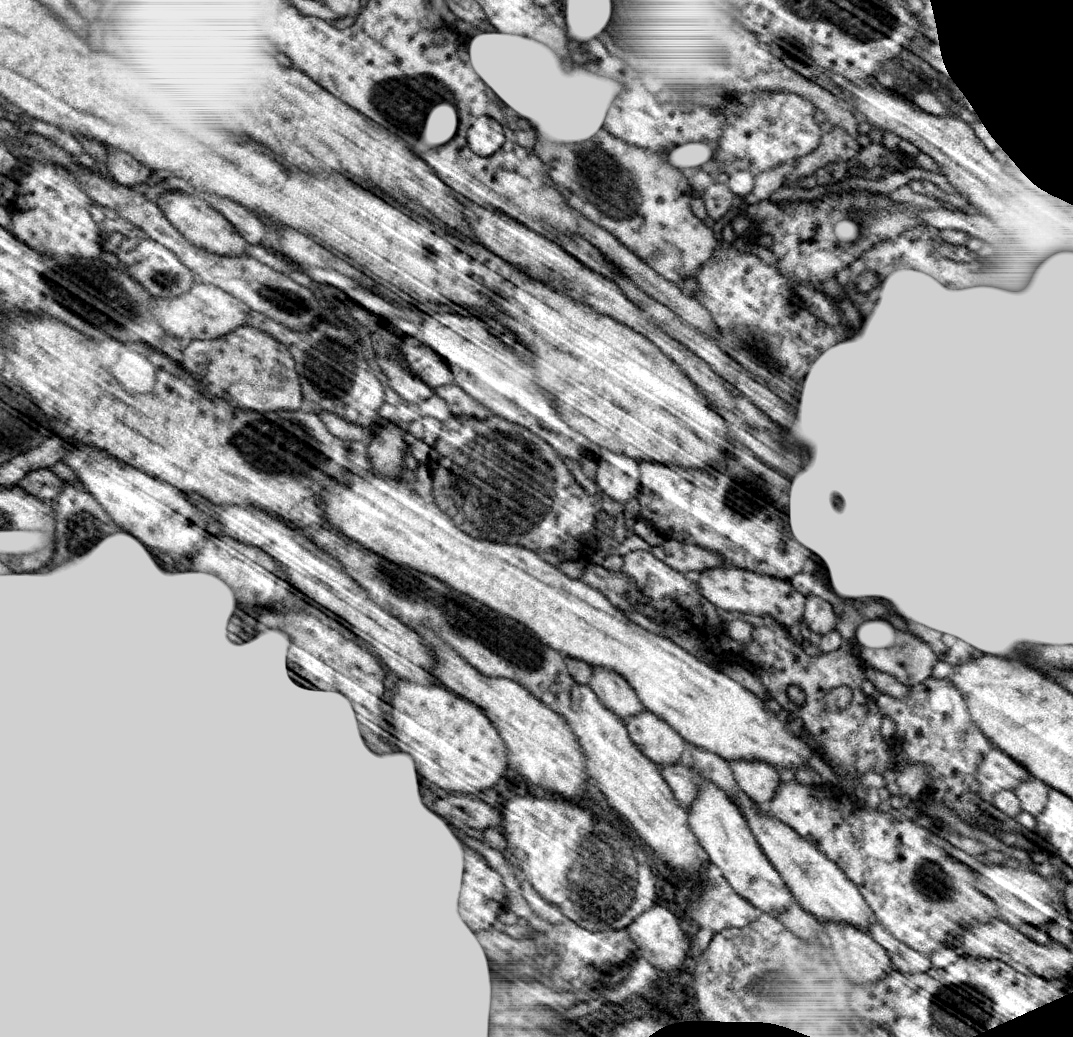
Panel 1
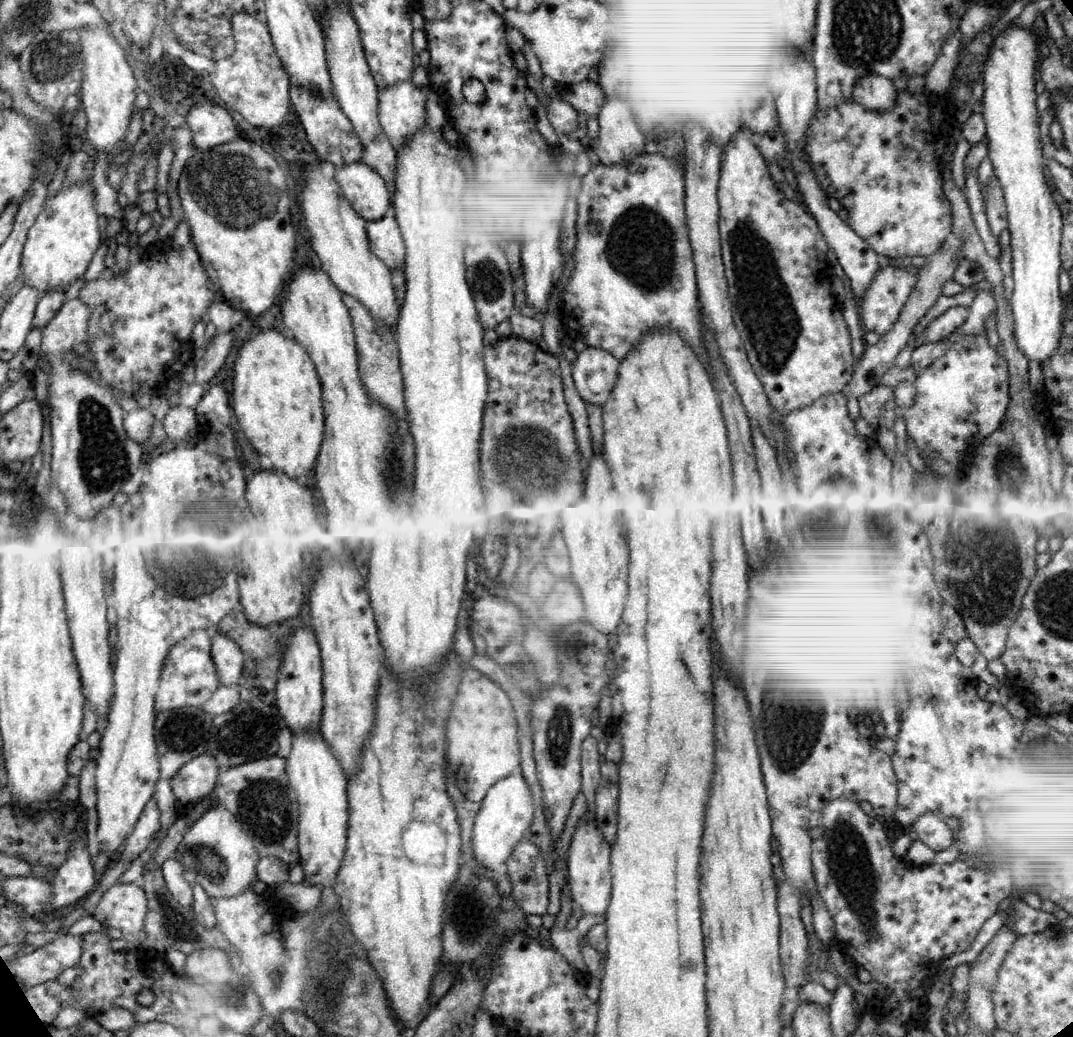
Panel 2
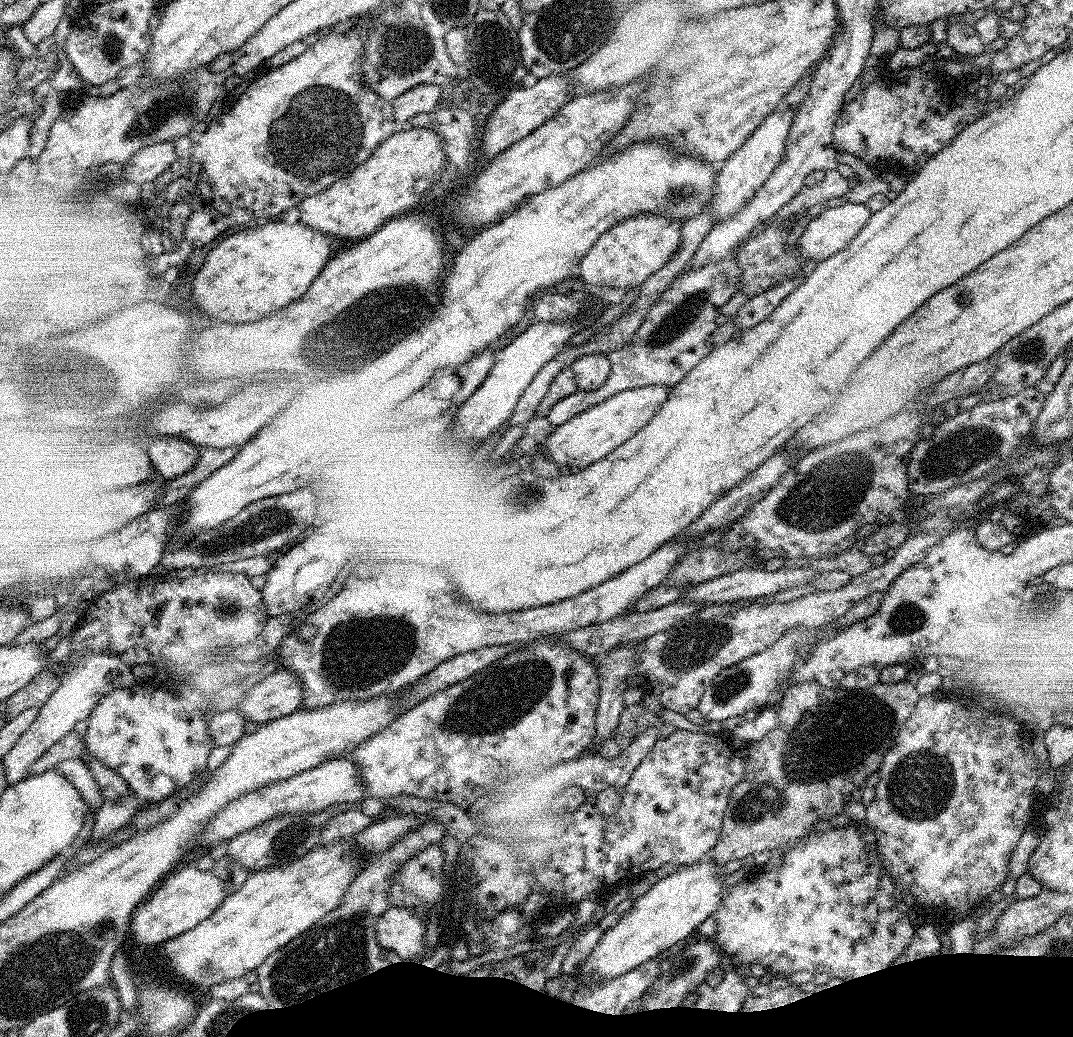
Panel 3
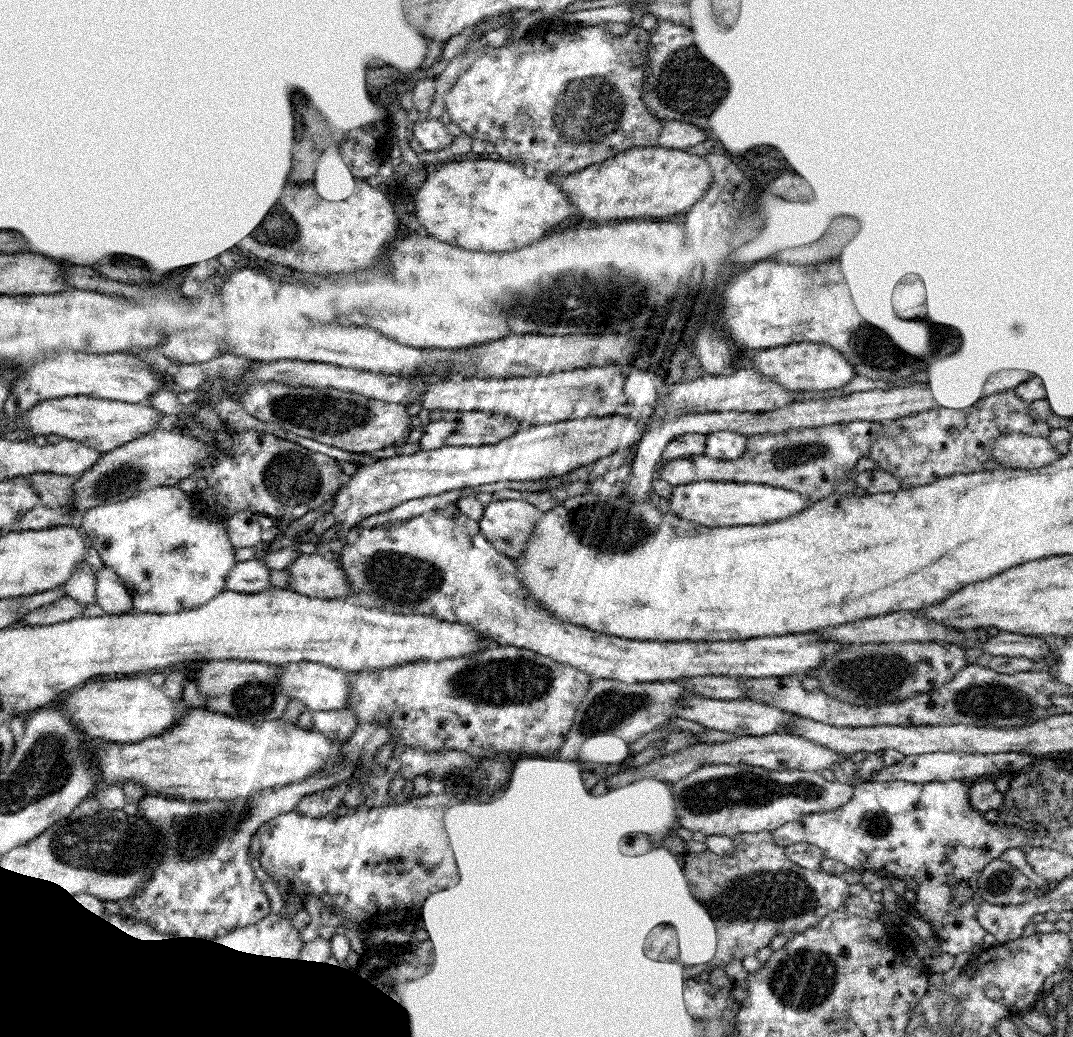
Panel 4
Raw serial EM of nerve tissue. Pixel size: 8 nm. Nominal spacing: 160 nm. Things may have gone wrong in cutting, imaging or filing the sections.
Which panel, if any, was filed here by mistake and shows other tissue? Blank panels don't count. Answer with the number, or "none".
none

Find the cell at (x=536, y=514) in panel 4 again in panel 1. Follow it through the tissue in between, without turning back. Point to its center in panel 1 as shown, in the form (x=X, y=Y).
(x=618, y=476)

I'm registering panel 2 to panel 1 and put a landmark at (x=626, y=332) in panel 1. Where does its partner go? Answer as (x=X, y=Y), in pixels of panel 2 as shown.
(x=719, y=423)

